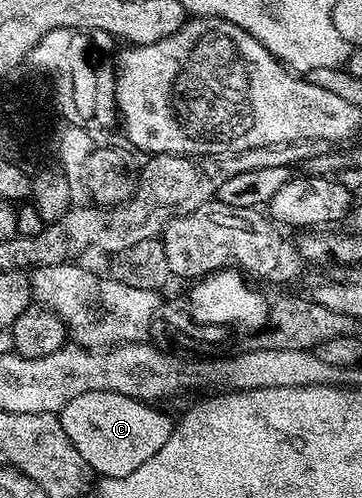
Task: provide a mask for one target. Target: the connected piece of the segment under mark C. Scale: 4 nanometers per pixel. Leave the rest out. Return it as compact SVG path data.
M82 392L82 396L74 396L70 404L61 408L58 417L62 424L62 432L66 432L70 444L74 444L85 467L89 466L100 478L121 478L130 476L134 468L146 464L146 460L150 460L150 456L154 456L154 452L159 452L162 444L170 440L174 418L163 414L156 406L159 405L148 400L131 398L122 392Z

